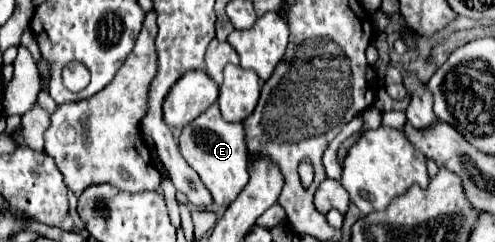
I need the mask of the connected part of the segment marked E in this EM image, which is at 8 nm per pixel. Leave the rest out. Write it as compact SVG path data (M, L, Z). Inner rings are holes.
M212 104L206 112L182 128L180 152L212 192L214 202L222 208L230 206L230 202L238 198L246 186L246 178L250 178L243 123L226 122L218 110L218 104Z

